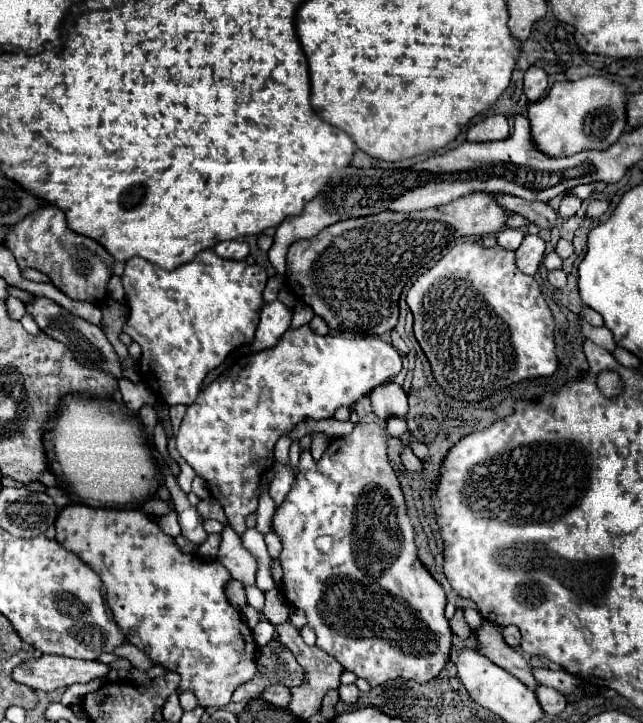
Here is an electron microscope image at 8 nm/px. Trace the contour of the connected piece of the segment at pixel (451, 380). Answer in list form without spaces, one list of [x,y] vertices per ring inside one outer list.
[[[460,241],[414,281],[406,301],[414,315],[414,335],[432,365],[438,385],[458,401],[482,401],[512,383],[532,377],[550,377],[558,369],[554,317],[534,277],[516,267],[514,251],[506,251],[498,245],[488,249],[476,241]]]

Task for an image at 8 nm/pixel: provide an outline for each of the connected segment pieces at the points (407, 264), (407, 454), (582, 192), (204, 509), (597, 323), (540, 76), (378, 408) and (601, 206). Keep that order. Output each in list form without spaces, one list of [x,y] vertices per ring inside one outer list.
[[[472,193],[440,205],[434,209],[424,209],[416,213],[378,213],[372,217],[346,219],[320,231],[314,239],[296,241],[288,249],[288,281],[290,289],[308,303],[316,315],[320,315],[332,331],[348,335],[382,335],[392,331],[398,323],[398,297],[406,281],[438,255],[448,243],[466,235],[496,235],[510,213],[498,209],[494,195]]]
[[[402,447],[402,465],[408,469],[408,471],[420,471],[422,469],[422,461],[412,453],[410,447]]]
[[[588,183],[588,185],[578,185],[576,189],[572,189],[572,193],[580,199],[588,199],[590,195],[604,191],[604,187],[606,187],[606,183]]]
[[[204,499],[204,501],[198,503],[196,509],[198,509],[198,513],[200,513],[202,519],[216,519],[222,525],[228,523],[226,515],[224,515],[224,511],[222,511],[222,507],[220,507],[220,503],[216,499]]]
[[[582,307],[580,315],[582,315],[582,317],[584,317],[592,327],[602,327],[602,325],[604,325],[602,315],[600,315],[600,313],[596,313],[596,311],[594,311],[594,309],[590,309],[590,307]]]
[[[530,67],[524,75],[524,93],[530,101],[538,101],[546,95],[548,89],[548,75],[540,67]]]
[[[382,383],[376,389],[372,389],[368,397],[372,401],[372,411],[380,419],[390,419],[394,415],[406,417],[408,413],[406,393],[398,383]]]
[[[593,200],[590,201],[588,209],[586,209],[586,215],[591,218],[598,219],[608,210],[609,202],[605,200]]]

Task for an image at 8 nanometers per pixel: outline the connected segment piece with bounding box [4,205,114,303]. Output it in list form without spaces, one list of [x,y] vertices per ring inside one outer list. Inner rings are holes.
[[[44,205],[12,225],[4,237],[4,247],[12,251],[20,269],[30,267],[46,273],[52,283],[70,299],[100,303],[106,297],[106,283],[112,275],[114,259],[94,239],[70,231],[64,219],[64,211],[54,205]]]

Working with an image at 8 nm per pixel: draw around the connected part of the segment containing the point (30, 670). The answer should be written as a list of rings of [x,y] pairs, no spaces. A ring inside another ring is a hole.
[[[42,655],[30,665],[22,663],[12,669],[12,679],[34,691],[56,691],[74,683],[90,683],[96,677],[104,677],[110,671],[108,665],[98,661],[82,661],[60,655]]]

